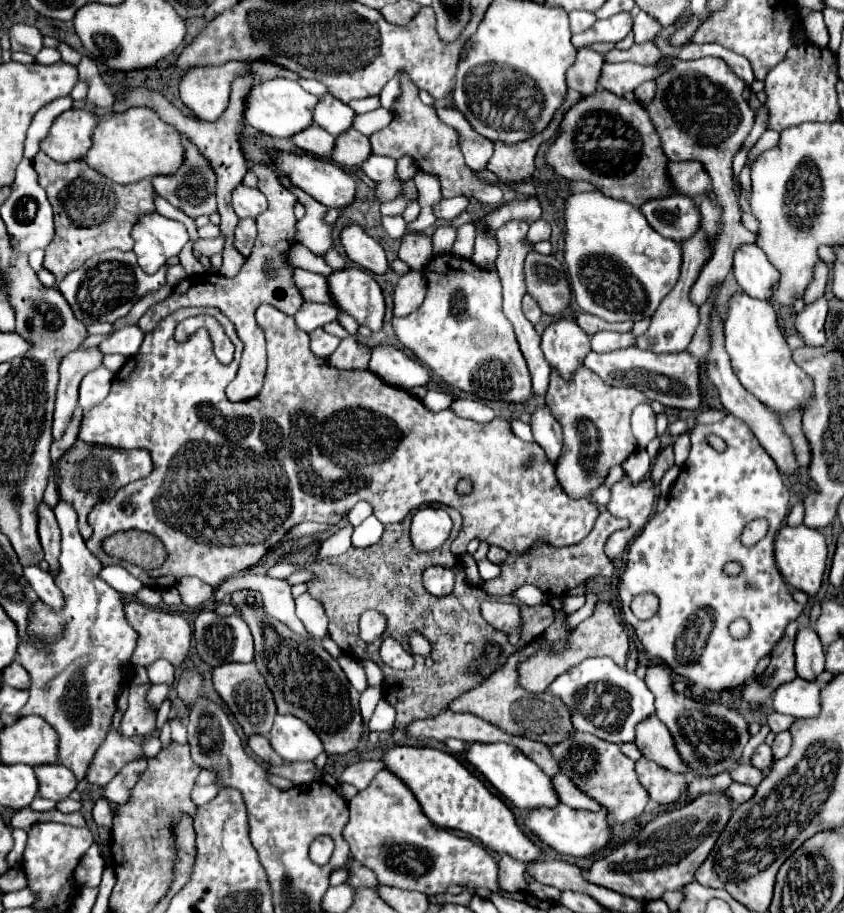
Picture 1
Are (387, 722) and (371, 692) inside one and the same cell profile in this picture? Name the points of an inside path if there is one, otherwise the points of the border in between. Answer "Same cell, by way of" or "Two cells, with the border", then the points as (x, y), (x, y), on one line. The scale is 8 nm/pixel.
Two cells, with the border (366, 728), (369, 720), (371, 720), (371, 716), (373, 716), (373, 712), (375, 712), (377, 704), (379, 704), (379, 700), (384, 697)

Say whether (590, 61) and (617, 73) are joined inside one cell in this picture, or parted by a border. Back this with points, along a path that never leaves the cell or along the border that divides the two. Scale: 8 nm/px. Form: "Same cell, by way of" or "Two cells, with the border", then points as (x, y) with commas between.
Two cells, with the border (600, 89), (598, 79), (601, 75), (604, 61)

